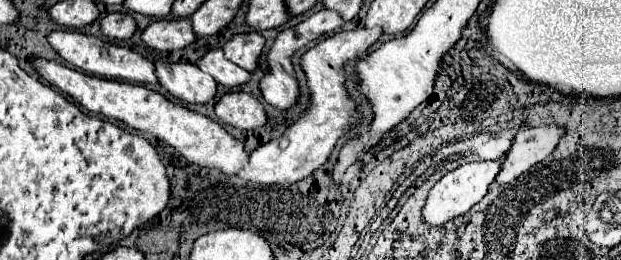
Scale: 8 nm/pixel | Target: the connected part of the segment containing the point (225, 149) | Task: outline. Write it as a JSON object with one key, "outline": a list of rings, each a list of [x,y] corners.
{"outline":[[[34,58],[32,68],[40,74],[40,78],[44,78],[48,84],[54,84],[56,88],[60,88],[62,92],[72,96],[86,110],[104,114],[106,118],[112,118],[112,120],[120,120],[134,130],[148,132],[148,134],[156,136],[158,140],[168,142],[190,164],[218,168],[224,174],[236,174],[248,162],[244,144],[240,140],[232,138],[218,122],[210,120],[208,116],[202,116],[198,112],[192,112],[180,104],[170,102],[160,92],[154,92],[154,90],[150,90],[146,86],[138,86],[138,84],[88,76],[74,68],[62,66],[58,62],[50,62],[46,58]]]}

